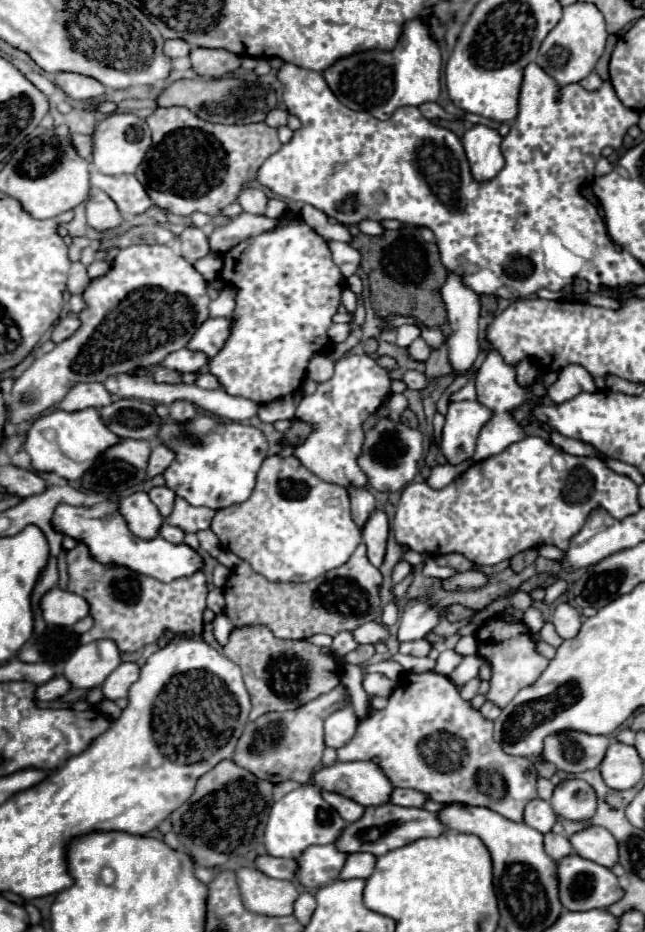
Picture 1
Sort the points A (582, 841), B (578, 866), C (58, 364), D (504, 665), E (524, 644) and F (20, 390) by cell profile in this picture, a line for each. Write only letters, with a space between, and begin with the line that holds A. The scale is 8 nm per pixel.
A
B
C F
D E

